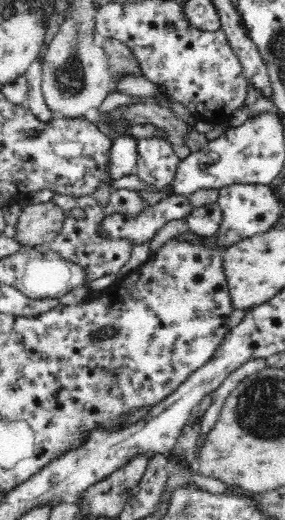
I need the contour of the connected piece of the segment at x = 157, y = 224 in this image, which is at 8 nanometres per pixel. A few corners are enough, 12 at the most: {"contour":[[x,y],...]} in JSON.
{"contour":[[174,194],[135,218],[114,214],[101,229],[134,243],[150,239],[169,221],[190,213]]}

